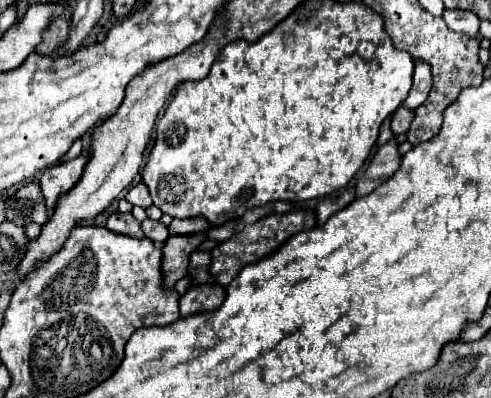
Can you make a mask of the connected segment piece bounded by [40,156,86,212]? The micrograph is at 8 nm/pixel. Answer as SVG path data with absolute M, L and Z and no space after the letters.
M78 156L70 162L56 164L42 172L40 186L42 186L42 194L44 194L44 200L46 200L46 206L50 212L54 210L58 196L68 192L78 182L84 164L86 164L86 156Z

